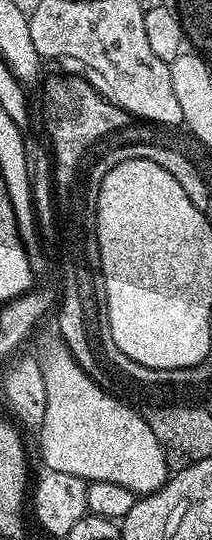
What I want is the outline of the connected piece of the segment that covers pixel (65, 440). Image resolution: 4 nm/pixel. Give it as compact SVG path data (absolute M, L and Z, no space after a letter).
M55 340L43 350L39 371L45 380L45 412L41 415L43 427L39 430L39 454L43 457L44 467L53 472L65 472L77 476L84 482L108 482L121 484L137 496L154 493L167 483L169 471L166 466L166 452L157 442L153 431L139 411L132 405L124 404L111 394L107 394L75 362L75 358L63 344Z

